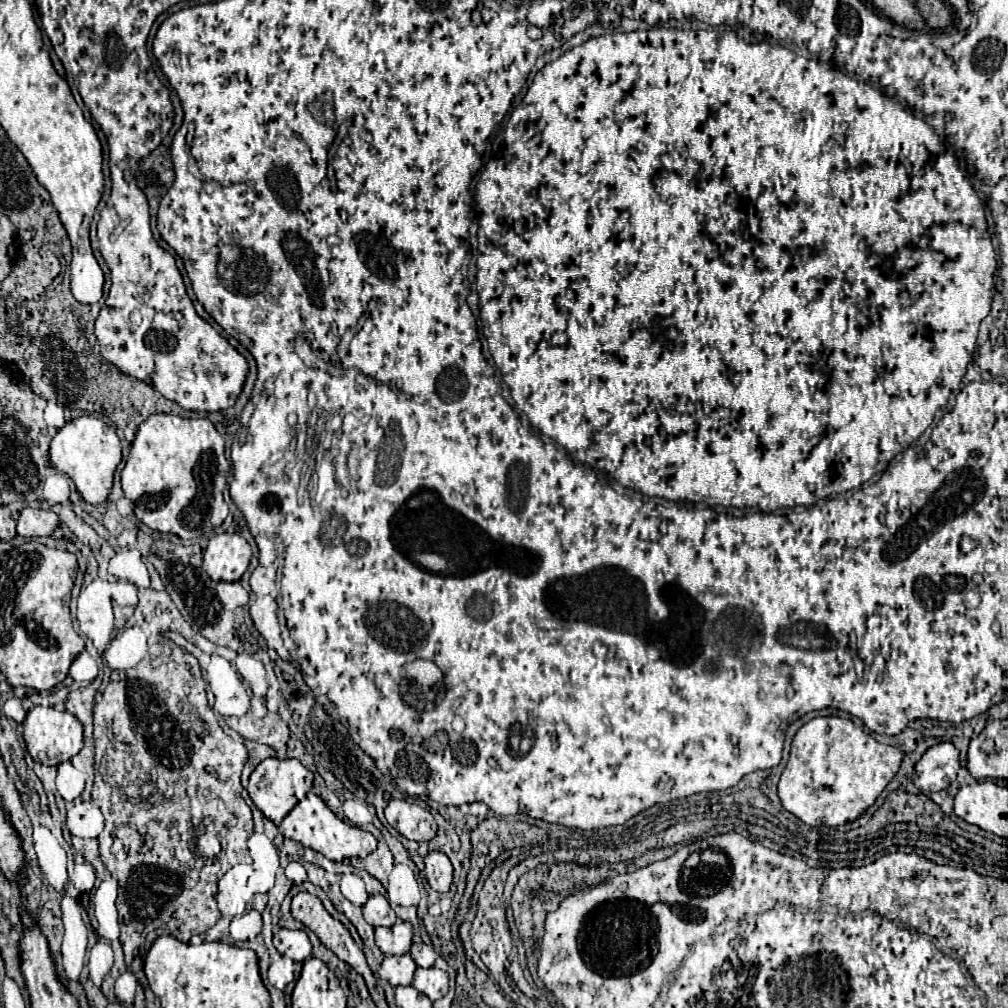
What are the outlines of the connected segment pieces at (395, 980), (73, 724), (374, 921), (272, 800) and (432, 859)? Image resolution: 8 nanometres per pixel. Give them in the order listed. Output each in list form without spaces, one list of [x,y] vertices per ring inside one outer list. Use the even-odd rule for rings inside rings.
[[[409,954],[403,956],[387,956],[379,968],[379,976],[387,980],[393,988],[397,986],[411,986],[413,974],[417,966]]]
[[[35,706],[27,712],[23,720],[23,738],[27,744],[27,752],[33,760],[39,760],[45,766],[59,766],[61,762],[69,762],[83,748],[83,724],[69,714],[67,710],[55,710],[47,706]]]
[[[379,894],[369,896],[367,904],[363,906],[363,916],[365,916],[367,924],[371,924],[373,928],[379,928],[379,926],[387,926],[389,928],[397,920],[397,916],[395,916],[393,908],[389,906],[389,902]]]
[[[267,758],[253,770],[247,792],[253,800],[253,804],[257,806],[257,810],[261,810],[265,818],[269,818],[275,826],[279,826],[281,820],[307,796],[311,786],[313,786],[313,772],[307,770],[299,760]]]
[[[431,852],[425,858],[425,878],[433,890],[449,892],[453,882],[453,866],[449,858],[441,852]]]

